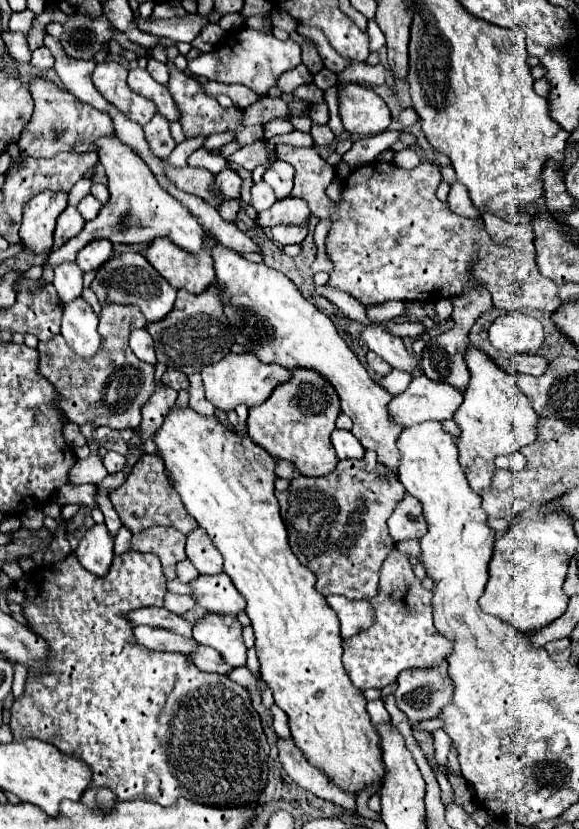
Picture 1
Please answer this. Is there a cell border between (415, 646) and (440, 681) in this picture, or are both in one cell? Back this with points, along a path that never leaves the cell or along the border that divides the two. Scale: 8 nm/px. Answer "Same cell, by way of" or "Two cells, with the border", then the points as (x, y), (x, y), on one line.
Two cells, with the border (397, 682), (399, 675), (402, 674), (403, 671), (432, 670), (435, 667), (442, 666), (443, 663), (447, 662)

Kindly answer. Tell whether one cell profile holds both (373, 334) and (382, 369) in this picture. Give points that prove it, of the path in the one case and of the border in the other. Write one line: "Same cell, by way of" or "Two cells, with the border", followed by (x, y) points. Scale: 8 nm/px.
Two cells, with the border (370, 350), (373, 353), (379, 355), (381, 359), (384, 359), (389, 365), (391, 365), (391, 367), (394, 368)

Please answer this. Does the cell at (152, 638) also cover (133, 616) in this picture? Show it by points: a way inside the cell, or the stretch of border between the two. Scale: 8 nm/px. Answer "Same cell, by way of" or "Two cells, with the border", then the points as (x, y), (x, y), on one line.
Two cells, with the border (134, 626), (150, 625), (151, 627), (172, 631), (177, 635), (183, 636), (184, 638), (192, 638)

